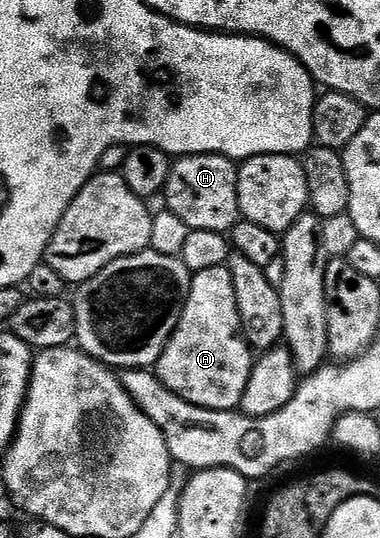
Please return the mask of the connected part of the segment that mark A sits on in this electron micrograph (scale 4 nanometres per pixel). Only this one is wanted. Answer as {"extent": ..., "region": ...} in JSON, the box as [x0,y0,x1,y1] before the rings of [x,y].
{"extent":[154,252,284,410],"region":[[[232,252],[229,253],[226,265],[192,274],[182,316],[162,356],[156,361],[154,373],[162,380],[162,384],[166,384],[166,388],[170,388],[170,392],[182,396],[182,400],[190,404],[211,410],[236,410],[244,398],[254,365],[254,353],[248,347],[248,342],[256,352],[267,352],[277,349],[283,337],[284,317],[279,289],[266,280],[263,266],[253,264],[251,260],[246,260],[246,256]]]}

